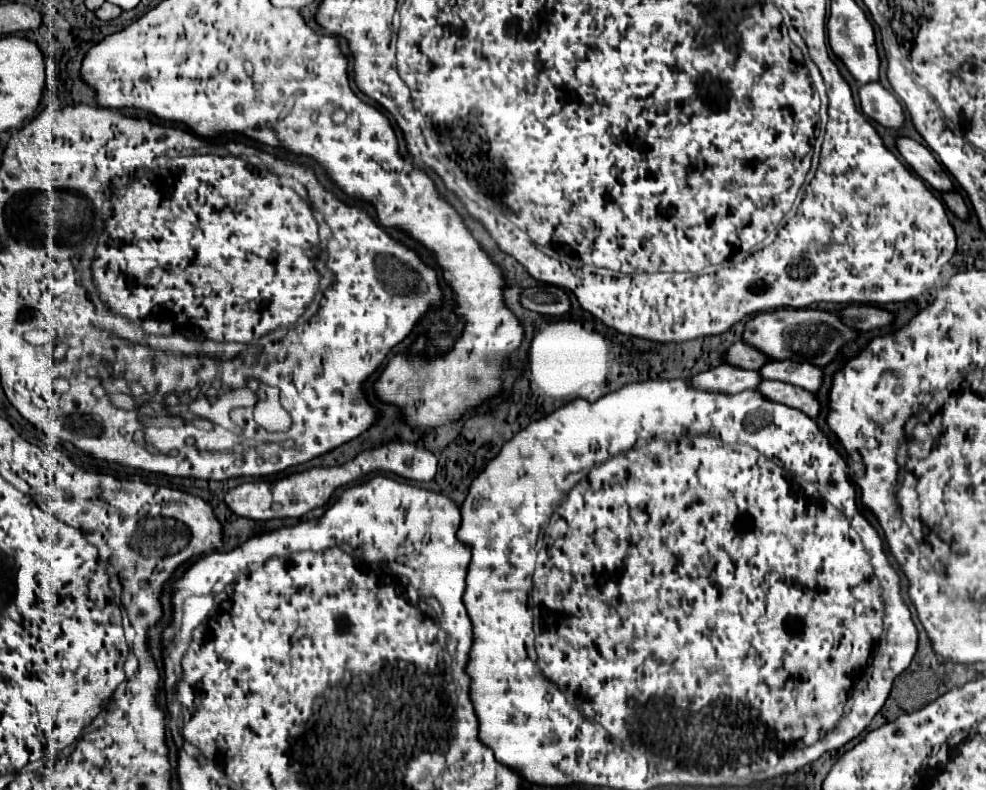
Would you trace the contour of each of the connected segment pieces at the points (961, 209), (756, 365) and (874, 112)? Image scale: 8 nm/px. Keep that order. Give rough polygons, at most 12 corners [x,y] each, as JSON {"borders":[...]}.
{"borders":[[[959,192],[941,194],[957,218],[967,218],[967,206]],[[743,342],[727,348],[723,362],[759,370],[767,358]],[[879,82],[859,88],[861,110],[887,128],[905,122],[901,104]]]}

